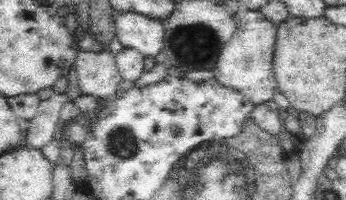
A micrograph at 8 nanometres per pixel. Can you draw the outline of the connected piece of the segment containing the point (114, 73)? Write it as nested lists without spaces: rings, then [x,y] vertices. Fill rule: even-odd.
[[[79,47],[73,66],[83,95],[110,100],[119,94],[119,84],[124,79],[111,51],[90,52]]]

